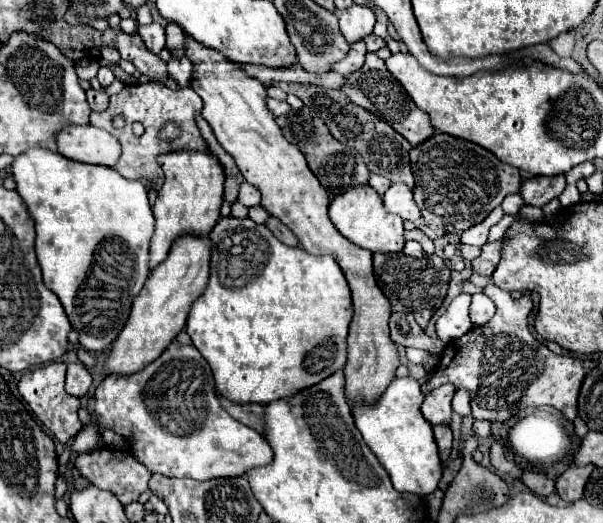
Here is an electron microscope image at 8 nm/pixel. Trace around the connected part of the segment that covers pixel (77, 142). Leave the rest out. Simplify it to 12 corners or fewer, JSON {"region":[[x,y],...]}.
{"region":[[69,125],[59,133],[63,157],[115,167],[119,141],[93,125]]}

